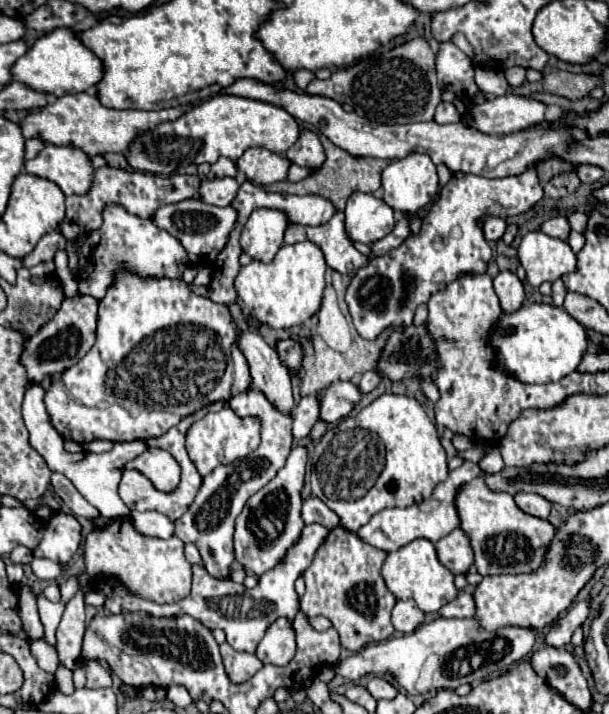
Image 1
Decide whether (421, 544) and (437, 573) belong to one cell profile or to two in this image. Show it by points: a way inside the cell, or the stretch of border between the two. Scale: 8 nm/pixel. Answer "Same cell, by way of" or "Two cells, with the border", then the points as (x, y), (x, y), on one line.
Same cell, by way of (432, 557)

